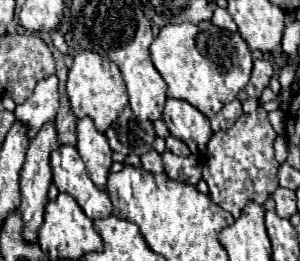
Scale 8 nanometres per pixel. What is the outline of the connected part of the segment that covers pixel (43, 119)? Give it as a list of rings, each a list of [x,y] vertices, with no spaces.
[[[50,76],[48,80],[40,80],[34,88],[34,94],[20,106],[16,106],[16,120],[26,126],[26,134],[32,140],[38,130],[52,122],[58,110],[58,78]]]

